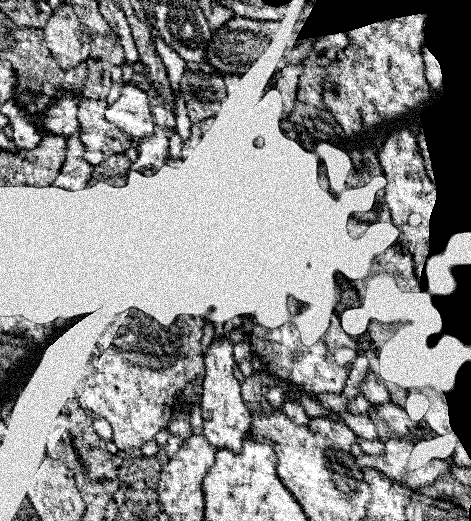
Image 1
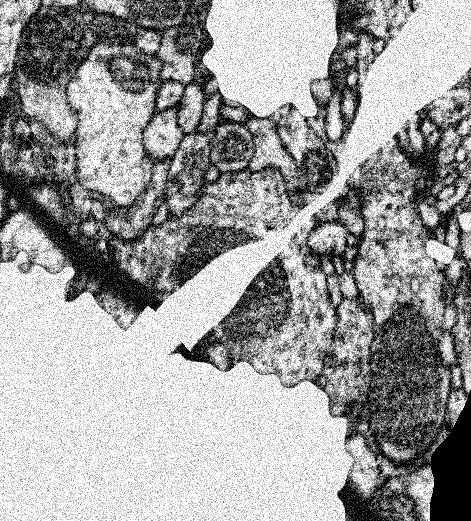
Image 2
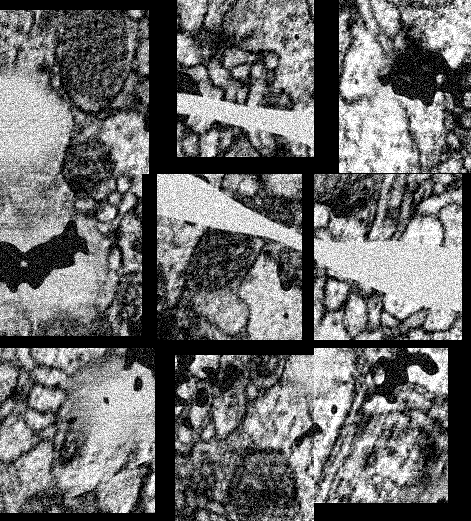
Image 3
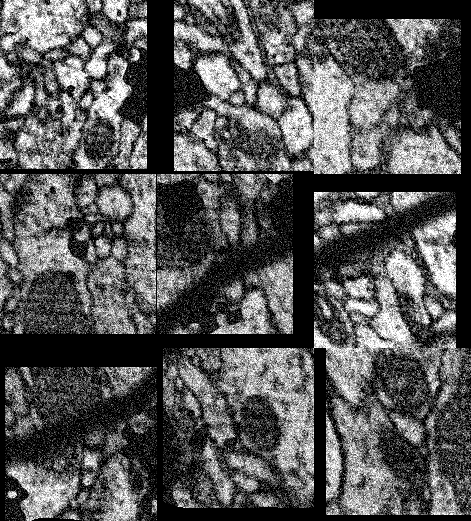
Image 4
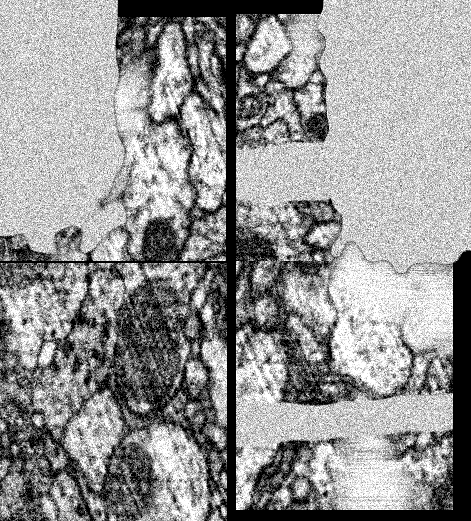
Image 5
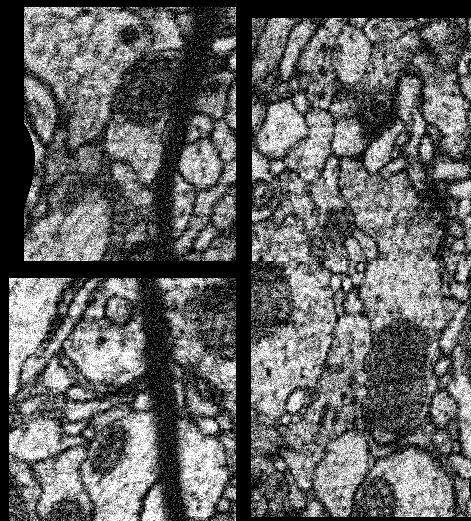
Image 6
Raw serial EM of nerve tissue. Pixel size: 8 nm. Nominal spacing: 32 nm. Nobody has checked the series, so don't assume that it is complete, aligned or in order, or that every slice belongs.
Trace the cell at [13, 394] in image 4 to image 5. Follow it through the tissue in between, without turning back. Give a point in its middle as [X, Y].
[197, 375]

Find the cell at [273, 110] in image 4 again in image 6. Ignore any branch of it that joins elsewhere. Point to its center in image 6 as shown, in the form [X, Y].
[224, 140]

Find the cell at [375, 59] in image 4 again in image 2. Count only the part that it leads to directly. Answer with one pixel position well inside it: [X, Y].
[56, 37]

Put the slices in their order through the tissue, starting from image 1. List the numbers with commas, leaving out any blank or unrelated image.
1, 6, 5, 2, 3, 4

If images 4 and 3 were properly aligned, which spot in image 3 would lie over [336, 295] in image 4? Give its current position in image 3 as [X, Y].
[69, 407]

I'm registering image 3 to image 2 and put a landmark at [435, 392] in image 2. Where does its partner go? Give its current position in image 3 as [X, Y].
[123, 39]

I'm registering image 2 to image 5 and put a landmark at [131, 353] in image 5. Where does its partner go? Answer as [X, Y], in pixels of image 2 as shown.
[388, 387]

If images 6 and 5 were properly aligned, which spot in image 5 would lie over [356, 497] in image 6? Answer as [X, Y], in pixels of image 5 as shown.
[110, 461]

